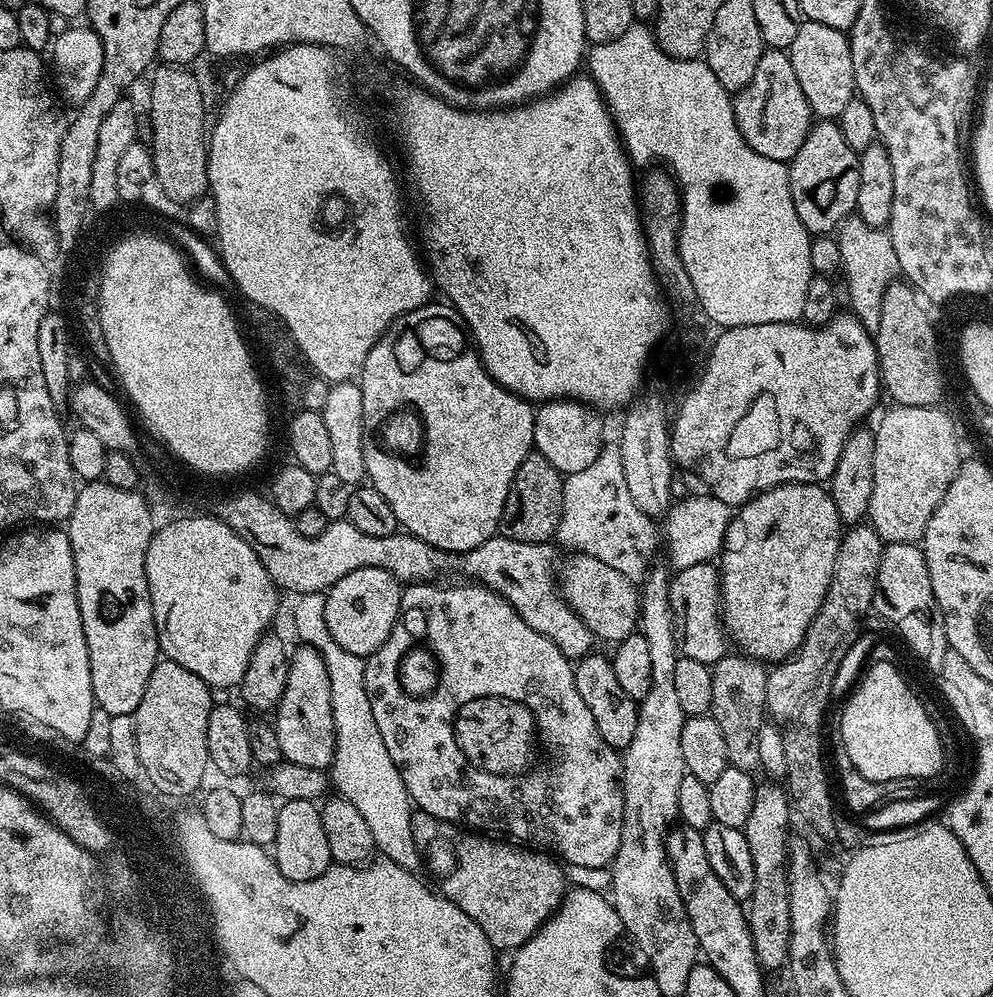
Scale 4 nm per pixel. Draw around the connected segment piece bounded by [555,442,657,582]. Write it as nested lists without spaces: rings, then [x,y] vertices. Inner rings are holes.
[[[612,442],[601,448],[598,458],[594,458],[594,462],[586,466],[586,470],[578,470],[578,474],[564,476],[562,518],[558,522],[555,539],[572,548],[568,550],[573,553],[585,552],[587,556],[598,558],[598,562],[606,562],[606,566],[618,570],[618,574],[622,574],[626,579],[633,582],[643,581],[653,563],[652,555],[656,552],[656,524],[657,521],[642,514],[642,510],[638,510],[638,505],[634,503],[634,498],[630,498],[630,490],[626,487],[626,478],[622,474],[619,443]]]

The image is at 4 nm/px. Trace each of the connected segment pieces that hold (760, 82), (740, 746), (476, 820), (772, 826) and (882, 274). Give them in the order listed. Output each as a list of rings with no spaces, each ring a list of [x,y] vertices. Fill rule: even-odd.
[[[768,48],[762,54],[754,78],[750,78],[741,92],[735,93],[732,109],[742,138],[746,138],[758,154],[785,162],[792,161],[794,154],[798,154],[814,123],[812,107],[806,102],[806,94],[802,94],[802,85],[794,75],[788,53],[779,48]]]
[[[729,654],[711,665],[714,698],[711,715],[722,729],[729,765],[751,773],[760,768],[758,730],[766,723],[766,682],[769,669],[743,654]],[[736,655],[736,656],[735,656]]]
[[[412,582],[401,591],[400,613],[394,622],[394,630],[390,630],[390,638],[382,642],[382,646],[372,656],[367,657],[364,666],[364,685],[366,686],[366,698],[370,698],[370,710],[374,713],[374,722],[378,722],[378,734],[382,734],[382,742],[386,742],[386,750],[390,750],[390,758],[394,758],[394,766],[398,766],[398,774],[402,774],[402,782],[408,791],[413,805],[420,808],[428,816],[433,816],[433,821],[447,822],[453,826],[467,826],[472,830],[479,830],[484,834],[495,834],[500,838],[511,838],[524,846],[535,846],[553,857],[559,858],[564,864],[573,863],[576,866],[604,867],[611,865],[616,859],[620,843],[622,842],[622,822],[624,821],[624,781],[622,779],[622,756],[617,749],[611,748],[598,734],[598,726],[594,722],[594,714],[586,707],[586,702],[582,702],[582,694],[578,694],[578,686],[574,682],[574,664],[567,656],[546,638],[546,634],[538,634],[538,630],[526,626],[522,622],[520,615],[502,597],[485,588],[483,584],[475,582],[460,582],[464,584],[444,584],[448,582]]]
[[[779,783],[756,784],[753,809],[743,826],[743,834],[754,858],[754,890],[746,901],[748,929],[754,942],[754,954],[761,969],[783,969],[788,963],[790,942],[790,888],[788,886],[788,816],[790,797]]]
[[[858,215],[848,216],[836,232],[839,242],[841,271],[847,282],[851,313],[862,322],[863,328],[875,334],[881,322],[882,298],[885,290],[893,283],[900,272],[894,244],[885,229],[871,227]]]

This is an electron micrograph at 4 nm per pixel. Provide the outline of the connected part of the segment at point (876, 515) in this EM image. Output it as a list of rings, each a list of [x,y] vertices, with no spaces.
[[[899,406],[889,407],[889,412],[880,420],[880,425],[875,425],[876,441],[874,442],[874,494],[870,494],[870,502],[868,503],[867,519],[872,525],[872,529],[880,535],[881,540],[885,544],[914,544],[923,541],[924,531],[930,522],[930,518],[934,514],[934,510],[938,506],[938,502],[942,502],[942,498],[946,494],[946,490],[950,486],[950,482],[955,478],[957,470],[960,469],[962,463],[962,455],[960,456],[960,444],[956,441],[956,428],[952,425],[952,420],[943,412],[940,406]]]

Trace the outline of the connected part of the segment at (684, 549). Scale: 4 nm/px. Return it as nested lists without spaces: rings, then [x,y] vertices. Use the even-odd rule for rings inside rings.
[[[688,496],[684,501],[673,503],[663,517],[664,544],[668,547],[667,563],[679,570],[686,566],[698,566],[717,559],[723,551],[726,530],[734,518],[733,507],[717,496]]]

